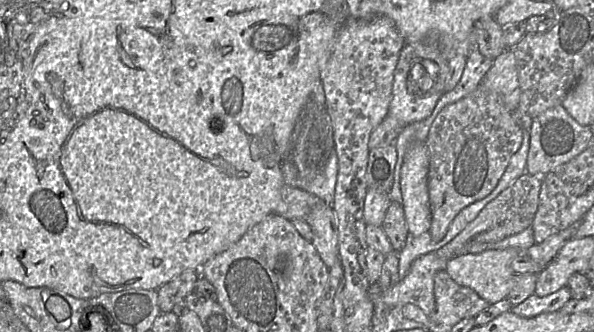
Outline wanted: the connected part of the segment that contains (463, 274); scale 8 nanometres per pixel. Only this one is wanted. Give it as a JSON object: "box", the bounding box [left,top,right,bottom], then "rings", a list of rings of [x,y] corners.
{"box":[445,248,525,304],"rings":[[[516,248],[462,254],[448,260],[445,271],[457,284],[472,289],[489,304],[493,304],[505,299],[510,293],[512,279],[515,274],[511,264],[521,254],[525,254],[525,252]]]}

